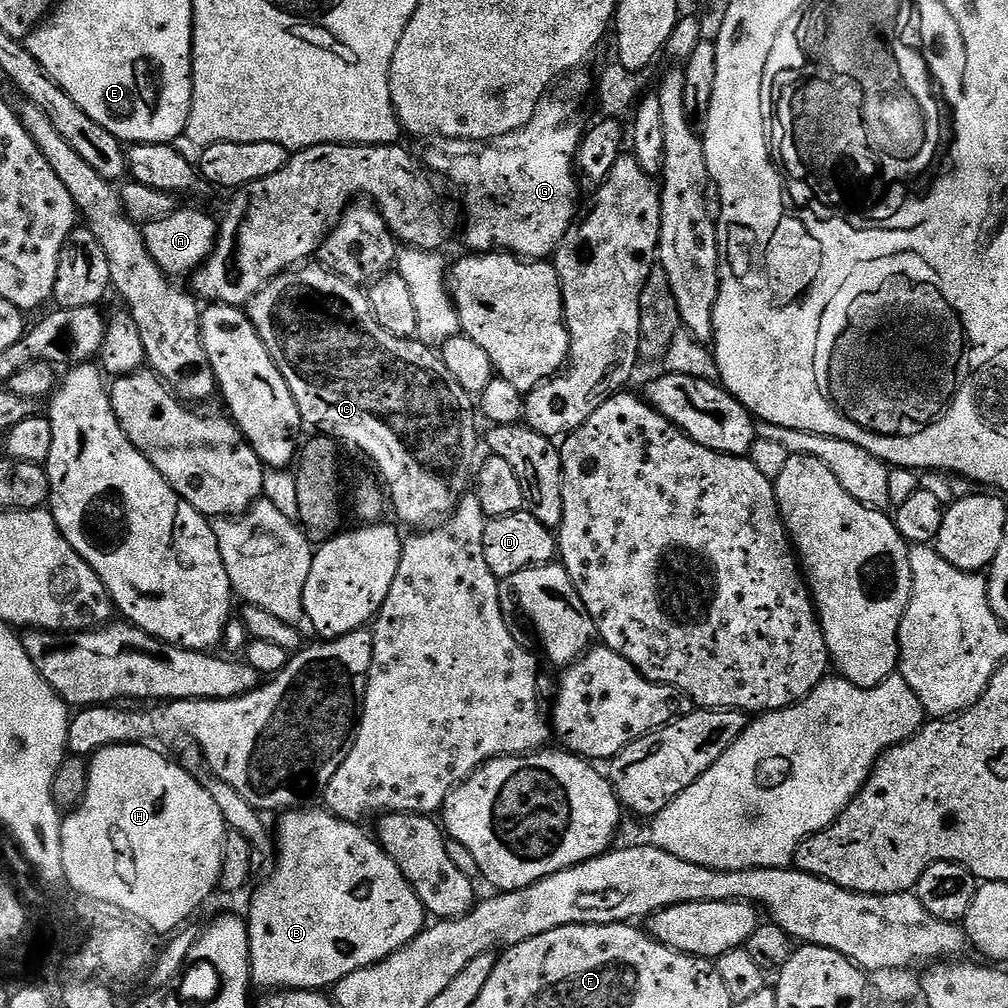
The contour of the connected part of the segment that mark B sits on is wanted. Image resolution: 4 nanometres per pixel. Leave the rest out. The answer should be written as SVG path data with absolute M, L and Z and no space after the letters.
M304 806L299 810L288 810L283 813L284 821L280 824L279 834L275 837L274 867L267 873L266 878L260 884L260 889L252 896L252 905L248 908L246 923L248 926L248 941L250 942L250 980L260 990L328 990L336 985L339 980L354 974L358 970L368 968L379 960L385 960L390 954L394 954L402 946L406 946L417 934L423 932L426 927L426 913L418 894L406 882L402 870L394 866L394 862L379 843L371 835L363 832L359 823L351 820L339 820L331 812L323 807Z

